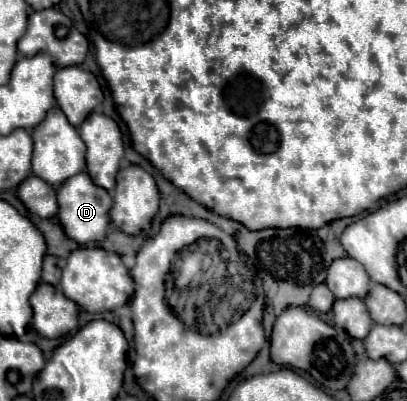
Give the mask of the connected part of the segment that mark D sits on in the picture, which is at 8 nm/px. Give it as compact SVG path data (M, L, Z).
M86 173L72 175L72 179L66 179L58 187L58 219L70 239L76 243L90 243L90 241L102 241L106 237L108 229L108 211L112 207L112 197L102 187L96 187L92 179Z

